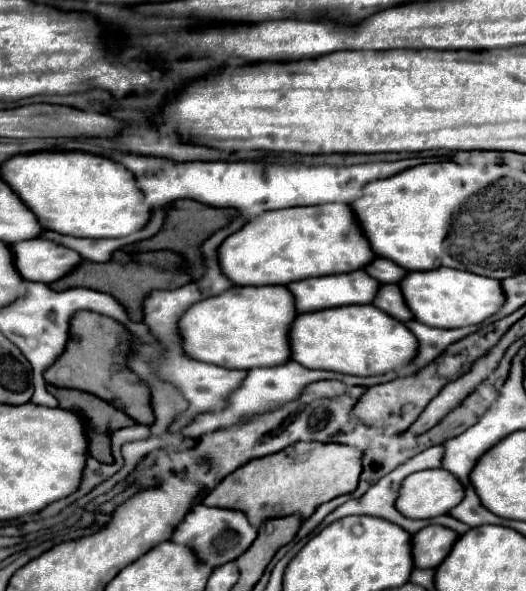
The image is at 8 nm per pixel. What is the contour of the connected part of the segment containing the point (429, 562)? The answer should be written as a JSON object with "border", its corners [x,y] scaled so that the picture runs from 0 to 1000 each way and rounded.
{"border":[[[816,888],[793,898],[781,912],[789,959],[793,963],[835,959],[835,953],[854,939],[865,912],[869,912],[869,902],[838,888]]]}

